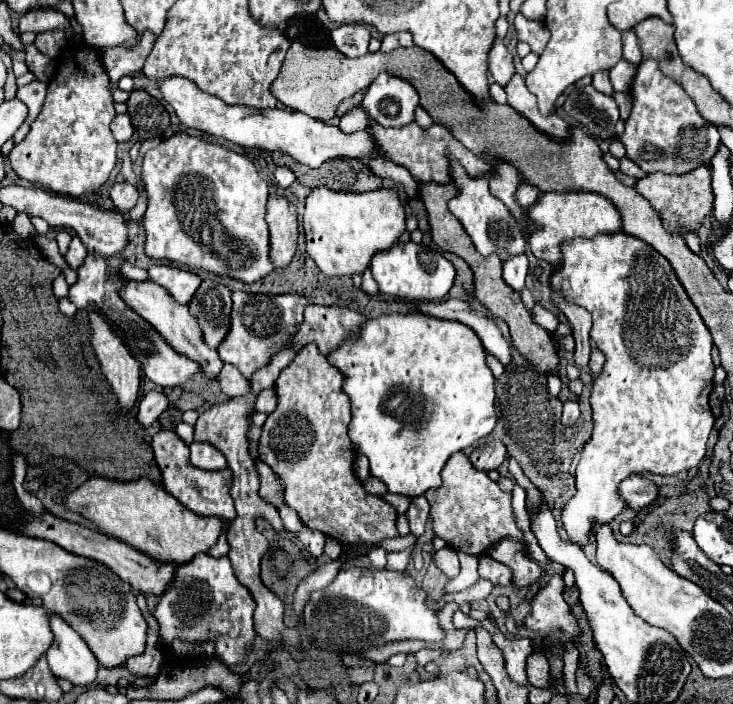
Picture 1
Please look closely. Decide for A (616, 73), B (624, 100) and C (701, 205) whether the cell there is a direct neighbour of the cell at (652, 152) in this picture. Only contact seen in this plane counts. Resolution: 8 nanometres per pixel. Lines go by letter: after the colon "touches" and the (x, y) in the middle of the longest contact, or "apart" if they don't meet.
A: touches (633, 79)
B: touches (631, 107)
C: touches (676, 175)

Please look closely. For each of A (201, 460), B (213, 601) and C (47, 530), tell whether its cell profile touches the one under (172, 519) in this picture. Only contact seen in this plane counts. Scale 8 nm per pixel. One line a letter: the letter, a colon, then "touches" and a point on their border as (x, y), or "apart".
A: apart
B: touches (192, 558)
C: touches (144, 554)

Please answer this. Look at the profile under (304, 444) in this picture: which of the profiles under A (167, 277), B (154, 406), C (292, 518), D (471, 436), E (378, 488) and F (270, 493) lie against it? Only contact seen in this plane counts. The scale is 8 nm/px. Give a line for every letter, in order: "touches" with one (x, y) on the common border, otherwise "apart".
A: apart
B: apart
C: touches (296, 511)
D: touches (349, 400)
E: touches (369, 492)
F: touches (277, 478)

